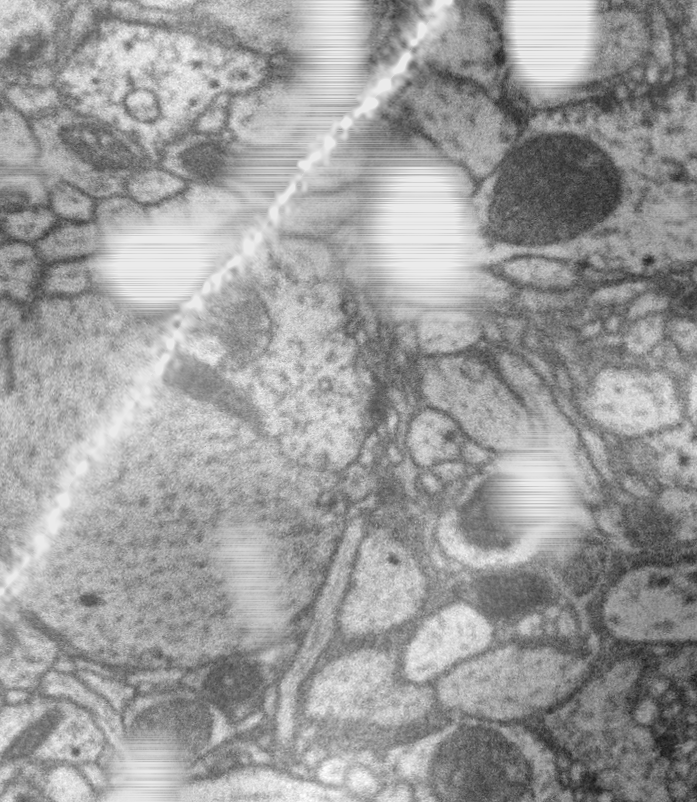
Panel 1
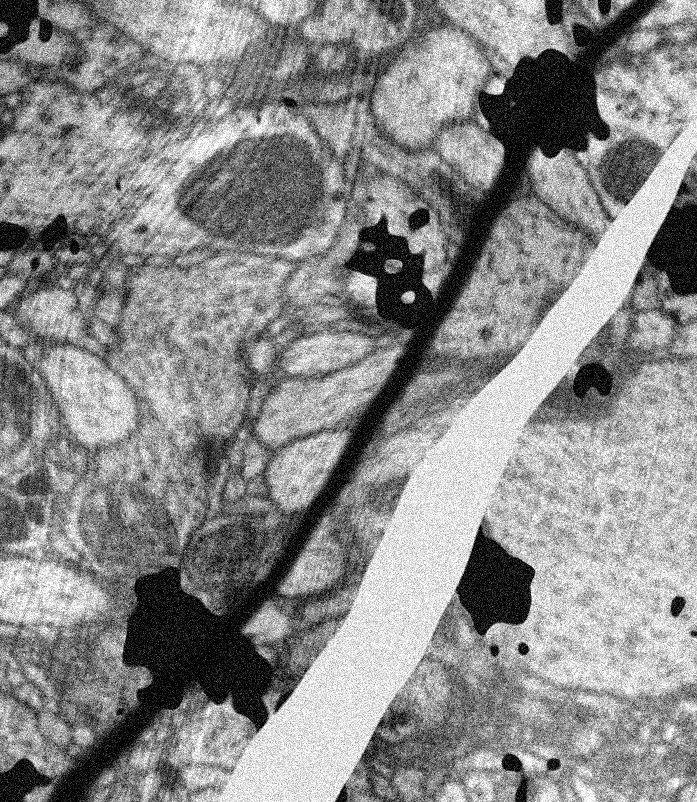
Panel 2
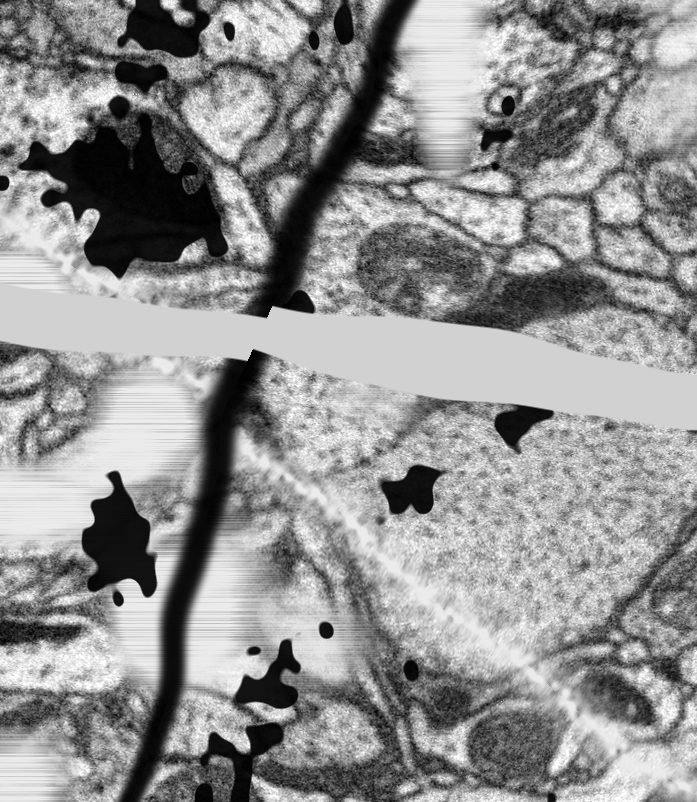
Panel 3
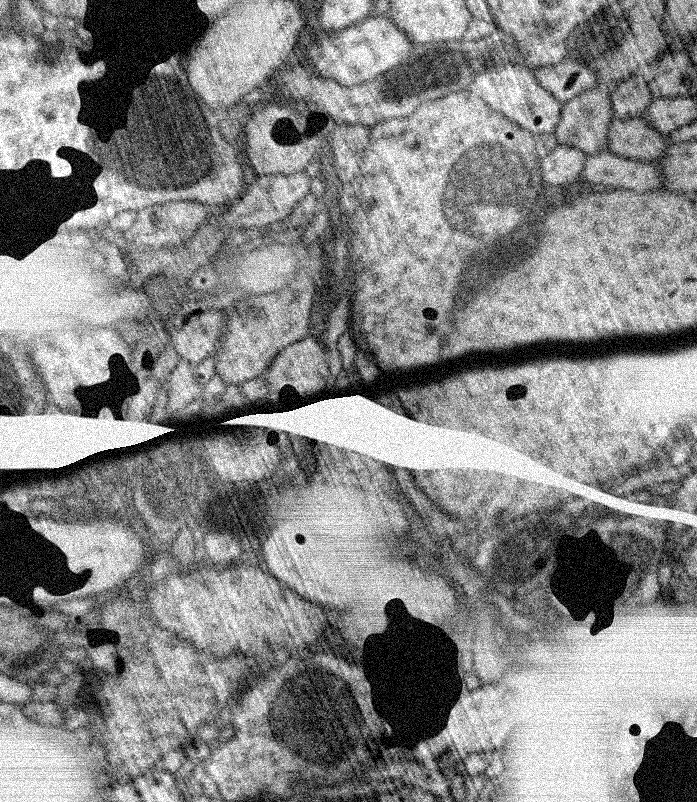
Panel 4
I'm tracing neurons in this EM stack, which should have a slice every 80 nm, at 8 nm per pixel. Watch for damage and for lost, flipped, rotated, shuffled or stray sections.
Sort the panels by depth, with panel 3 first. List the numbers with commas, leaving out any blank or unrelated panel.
3, 1, 4, 2

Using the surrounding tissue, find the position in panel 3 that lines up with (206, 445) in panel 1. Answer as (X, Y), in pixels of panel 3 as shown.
(453, 440)

